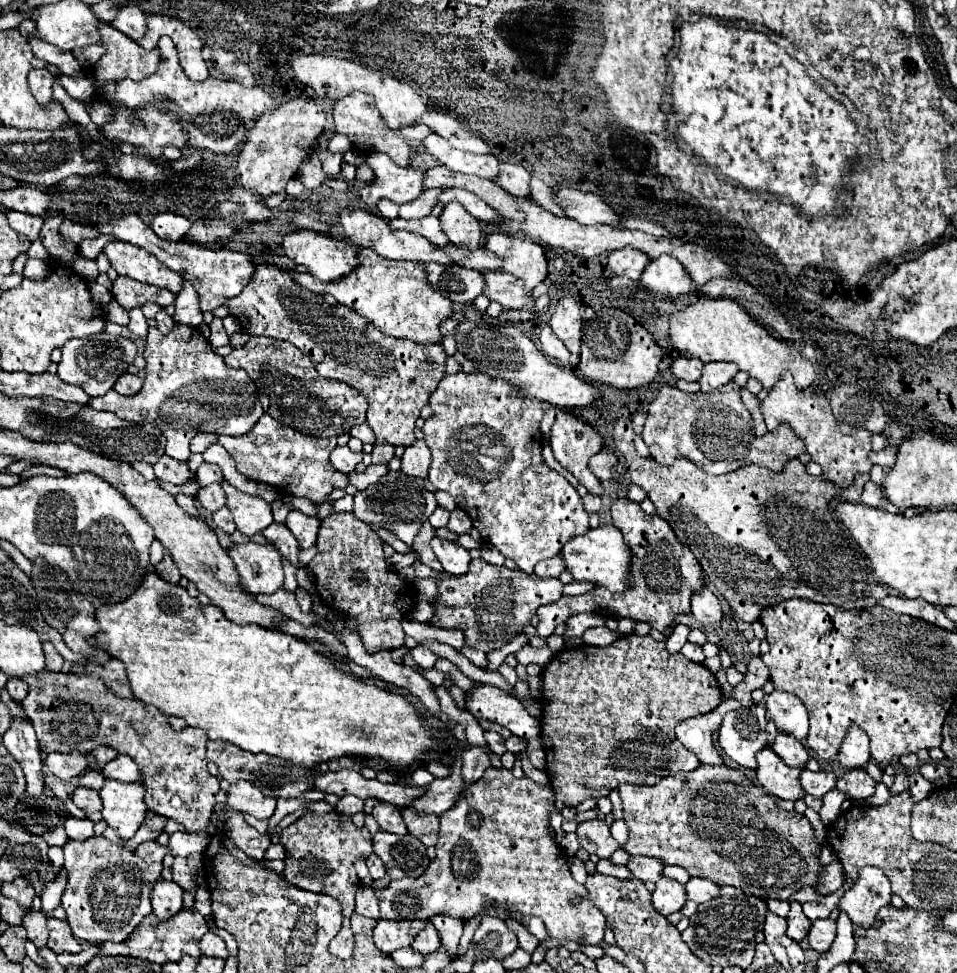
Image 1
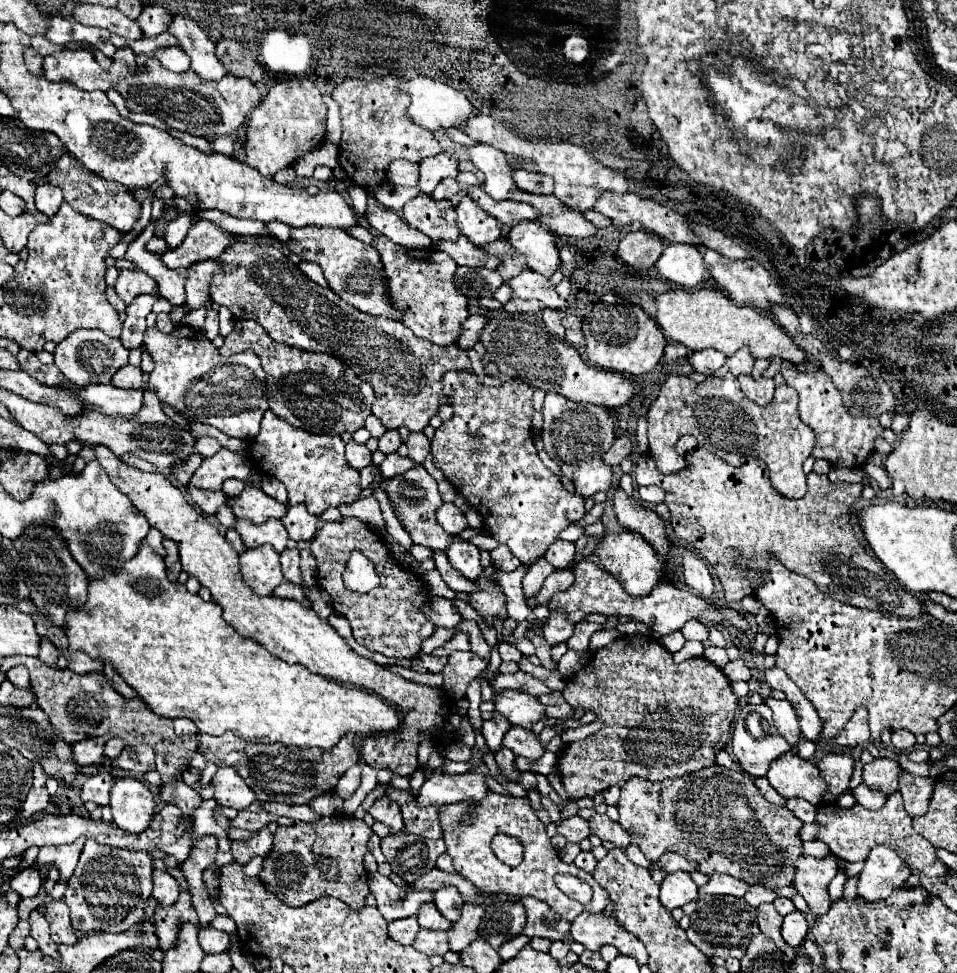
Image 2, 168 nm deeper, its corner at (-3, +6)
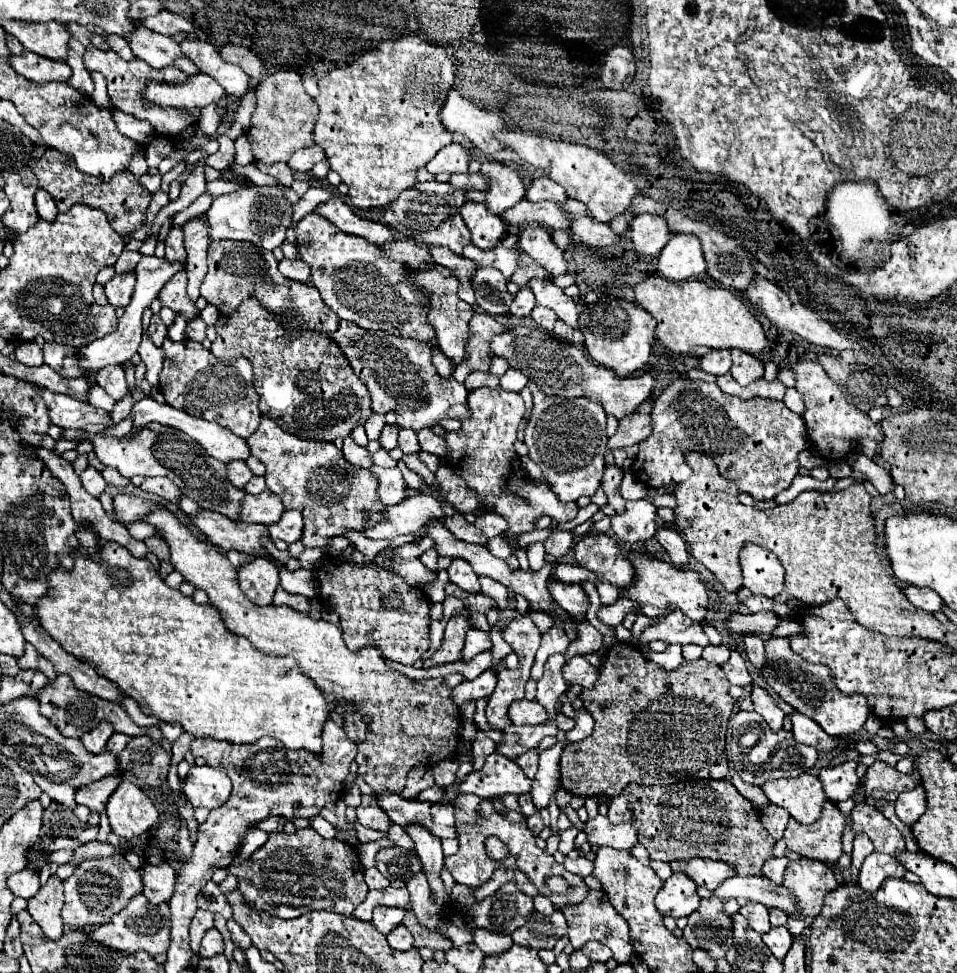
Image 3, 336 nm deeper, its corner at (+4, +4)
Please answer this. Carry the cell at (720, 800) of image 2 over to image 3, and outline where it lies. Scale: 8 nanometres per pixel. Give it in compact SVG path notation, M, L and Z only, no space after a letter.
M695 780L677 782L673 786L639 786L629 784L619 796L611 798L607 818L613 824L631 822L639 832L639 842L649 850L653 860L675 862L689 858L709 858L729 862L739 876L761 876L761 866L773 856L773 838L767 834L759 820L759 812L745 800L729 780Z

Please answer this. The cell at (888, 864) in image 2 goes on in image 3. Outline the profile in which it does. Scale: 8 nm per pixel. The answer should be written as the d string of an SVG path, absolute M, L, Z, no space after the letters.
M873 852L865 858L859 872L859 886L867 892L877 892L885 878L903 878L905 870L895 856Z

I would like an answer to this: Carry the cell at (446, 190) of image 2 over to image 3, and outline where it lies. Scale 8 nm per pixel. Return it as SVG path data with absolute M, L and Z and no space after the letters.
M477 172L477 174L453 174L451 178L453 188L463 188L463 190L489 190L489 180Z

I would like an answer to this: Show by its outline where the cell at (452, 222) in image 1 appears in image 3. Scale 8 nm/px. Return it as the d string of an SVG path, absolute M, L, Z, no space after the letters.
M465 202L461 208L461 216L471 232L471 242L481 250L491 250L493 246L497 246L507 230L505 222L499 216L489 214L489 208L485 204Z

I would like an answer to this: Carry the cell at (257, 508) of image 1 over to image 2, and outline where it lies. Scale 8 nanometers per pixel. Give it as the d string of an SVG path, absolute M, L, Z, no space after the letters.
M246 488L234 502L232 512L240 520L248 520L252 524L262 524L268 518L282 518L286 514L286 506L270 498L258 488Z

